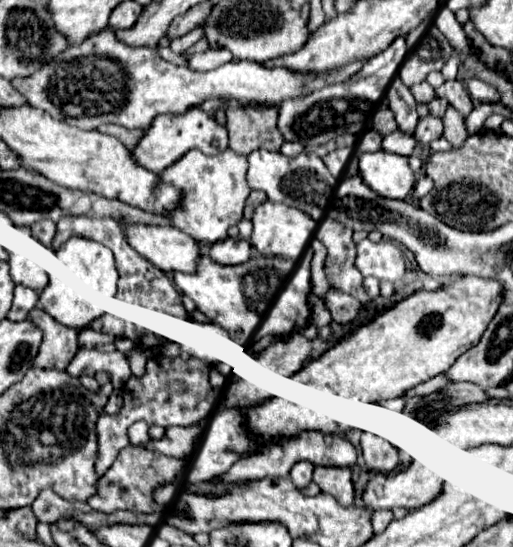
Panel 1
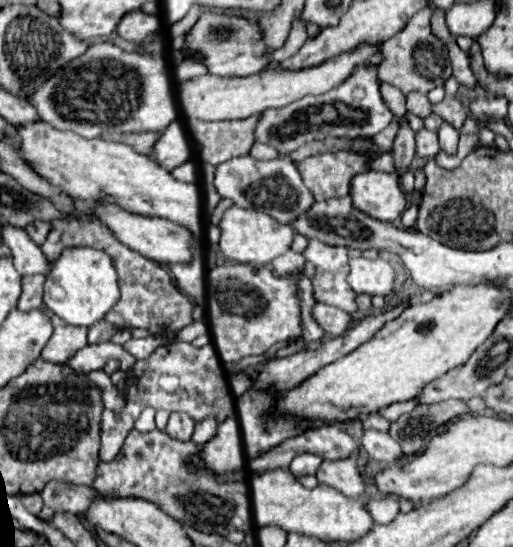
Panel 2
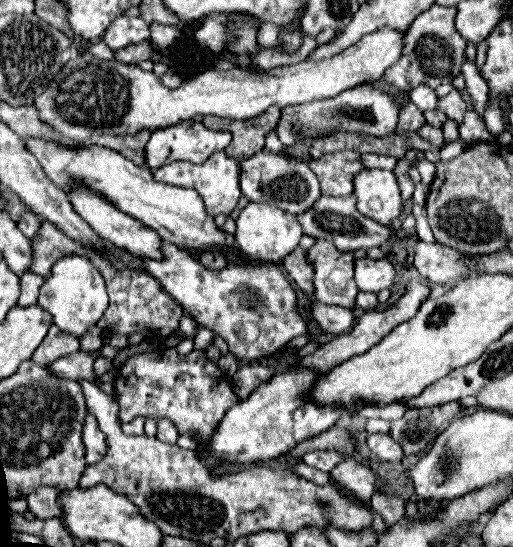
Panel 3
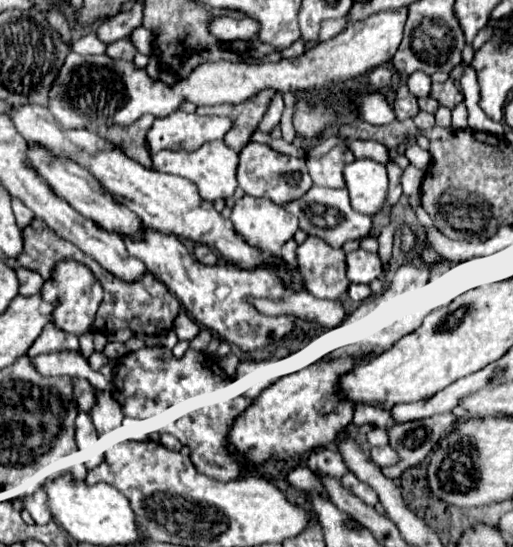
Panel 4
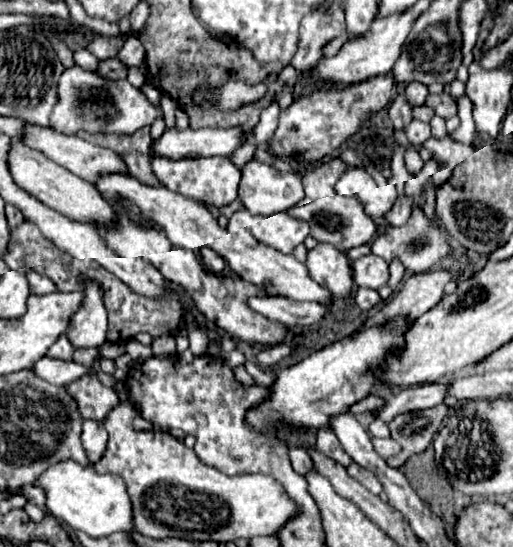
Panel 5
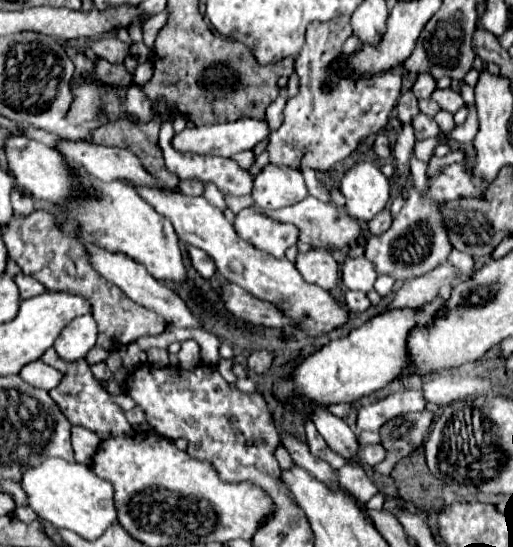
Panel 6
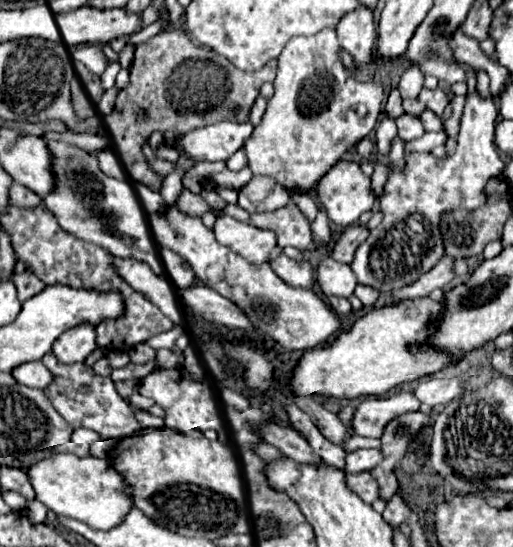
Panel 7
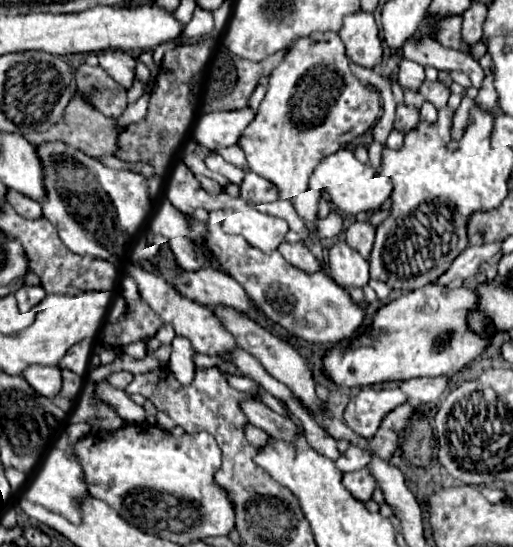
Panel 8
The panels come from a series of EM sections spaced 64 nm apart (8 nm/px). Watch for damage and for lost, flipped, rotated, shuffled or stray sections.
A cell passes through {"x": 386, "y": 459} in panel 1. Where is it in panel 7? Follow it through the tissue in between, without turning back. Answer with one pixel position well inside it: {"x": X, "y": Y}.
{"x": 360, "y": 461}

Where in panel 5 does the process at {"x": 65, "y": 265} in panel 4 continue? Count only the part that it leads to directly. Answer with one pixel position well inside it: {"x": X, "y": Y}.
{"x": 89, "y": 329}

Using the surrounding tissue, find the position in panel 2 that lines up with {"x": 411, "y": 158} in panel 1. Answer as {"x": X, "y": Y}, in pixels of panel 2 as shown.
{"x": 409, "y": 177}

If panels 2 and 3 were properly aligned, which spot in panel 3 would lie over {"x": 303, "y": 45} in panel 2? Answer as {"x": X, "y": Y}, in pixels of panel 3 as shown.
{"x": 311, "y": 43}

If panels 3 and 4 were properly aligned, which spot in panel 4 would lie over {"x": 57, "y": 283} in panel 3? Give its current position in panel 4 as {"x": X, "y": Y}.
{"x": 54, "y": 277}

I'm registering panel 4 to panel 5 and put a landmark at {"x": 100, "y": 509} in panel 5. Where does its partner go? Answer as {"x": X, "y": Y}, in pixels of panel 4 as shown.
{"x": 93, "y": 516}

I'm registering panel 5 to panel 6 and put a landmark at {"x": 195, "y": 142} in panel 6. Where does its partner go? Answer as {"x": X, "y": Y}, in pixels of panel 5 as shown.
{"x": 186, "y": 145}

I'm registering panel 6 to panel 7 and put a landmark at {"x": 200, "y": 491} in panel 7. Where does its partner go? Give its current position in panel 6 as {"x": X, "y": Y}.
{"x": 170, "y": 500}

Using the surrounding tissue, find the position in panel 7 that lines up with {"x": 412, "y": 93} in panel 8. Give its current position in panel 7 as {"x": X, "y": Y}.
{"x": 411, "y": 97}

